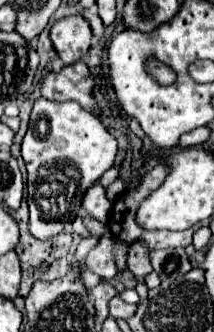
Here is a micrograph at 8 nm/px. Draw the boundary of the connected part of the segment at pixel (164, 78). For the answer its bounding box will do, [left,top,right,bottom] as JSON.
[146,58,176,86]

